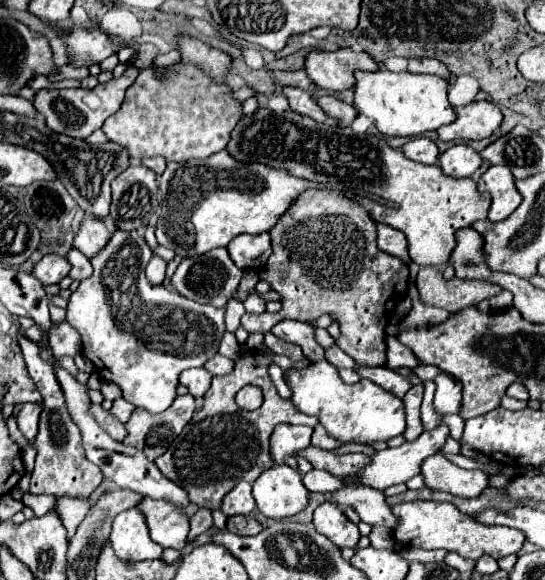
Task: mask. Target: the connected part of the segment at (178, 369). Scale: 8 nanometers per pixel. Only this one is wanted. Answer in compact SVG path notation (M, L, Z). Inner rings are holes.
M116 228L108 244L90 258L94 272L88 280L82 280L78 290L70 296L66 322L82 336L82 354L94 362L100 378L120 386L122 396L138 408L152 414L164 412L176 398L178 376L188 368L202 368L206 360L218 354L224 328L224 308L204 306L194 300L170 292L164 286L154 288L144 276L144 268L152 258L152 250L136 230L124 232ZM192 332L192 342L186 342L186 334Z

